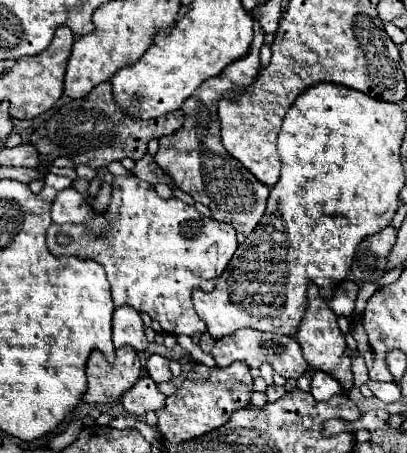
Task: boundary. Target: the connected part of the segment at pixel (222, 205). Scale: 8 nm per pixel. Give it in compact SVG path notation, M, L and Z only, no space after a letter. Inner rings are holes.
M253 19L253 29L255 37L247 55L227 65L227 69L219 77L211 77L203 85L199 85L199 89L195 89L195 93L181 107L185 113L183 127L171 135L161 137L157 153L159 167L167 175L171 175L185 193L189 193L195 201L207 205L213 219L233 225L235 231L243 235L249 235L261 221L269 197L269 187L257 181L257 177L249 169L245 169L235 157L231 157L229 151L223 147L219 135L221 123L217 117L217 101L221 97L233 97L231 93L241 91L255 79L261 65L259 49L265 41L265 33L257 19Z

